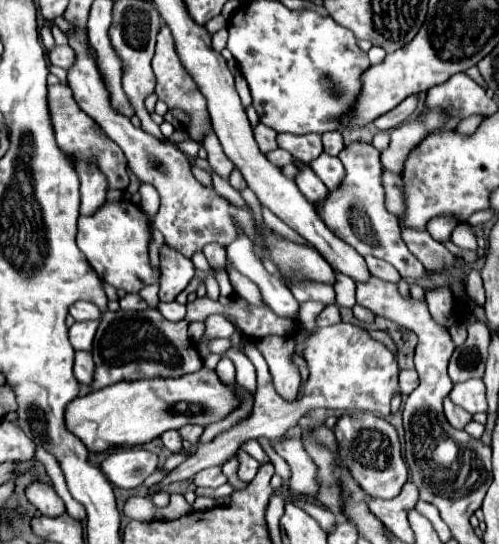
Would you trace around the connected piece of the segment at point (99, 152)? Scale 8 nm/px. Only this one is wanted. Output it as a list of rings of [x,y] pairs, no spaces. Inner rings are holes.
[[[56,84],[56,86],[48,86],[48,104],[50,104],[50,114],[52,114],[52,124],[54,124],[54,132],[56,132],[56,142],[58,146],[72,158],[72,160],[90,160],[96,162],[98,166],[102,166],[110,188],[116,190],[126,190],[128,188],[128,170],[126,170],[126,158],[120,152],[118,144],[114,144],[104,132],[102,128],[90,118],[86,116],[74,96],[72,90],[66,84]]]

